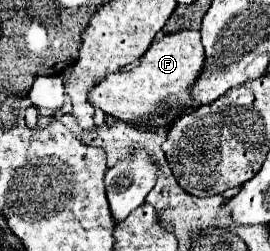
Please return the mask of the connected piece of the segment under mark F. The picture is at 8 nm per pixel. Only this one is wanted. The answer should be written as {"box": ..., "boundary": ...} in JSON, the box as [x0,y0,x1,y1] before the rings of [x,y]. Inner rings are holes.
{"box":[90,29,204,131],"boundary":[[[182,29],[170,35],[164,35],[162,39],[156,39],[152,47],[142,55],[140,63],[132,71],[120,71],[108,75],[102,83],[98,83],[90,93],[90,103],[98,109],[102,109],[106,115],[112,115],[136,129],[148,129],[148,131],[162,131],[162,127],[156,127],[146,121],[148,115],[164,115],[168,109],[178,109],[178,117],[184,115],[190,107],[194,107],[194,97],[190,95],[190,89],[198,81],[202,69],[204,69],[204,47],[200,41],[200,31]]]}

